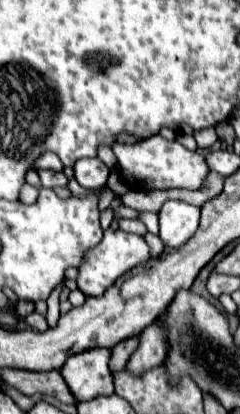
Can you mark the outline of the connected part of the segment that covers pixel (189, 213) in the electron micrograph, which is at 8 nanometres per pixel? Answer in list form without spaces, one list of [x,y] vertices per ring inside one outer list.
[[[168,200],[160,210],[160,238],[168,246],[184,244],[198,228],[200,208],[182,200]]]

